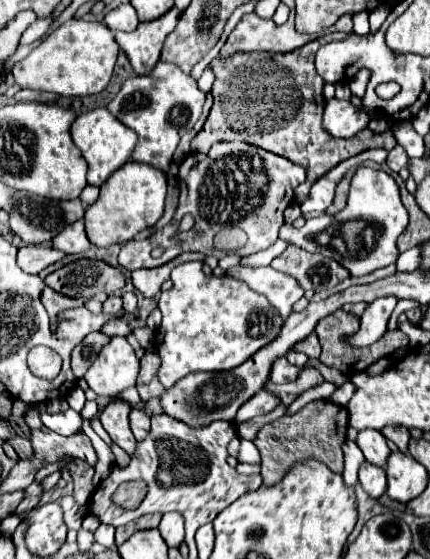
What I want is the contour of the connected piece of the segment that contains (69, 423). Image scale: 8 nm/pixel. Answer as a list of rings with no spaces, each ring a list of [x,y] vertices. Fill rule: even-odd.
[[[39,405],[41,407],[41,419],[43,419],[43,425],[49,427],[51,431],[59,433],[59,435],[75,435],[75,433],[81,433],[81,415],[73,409],[67,409],[65,413],[57,413],[57,415],[49,415],[45,411],[45,405]]]

